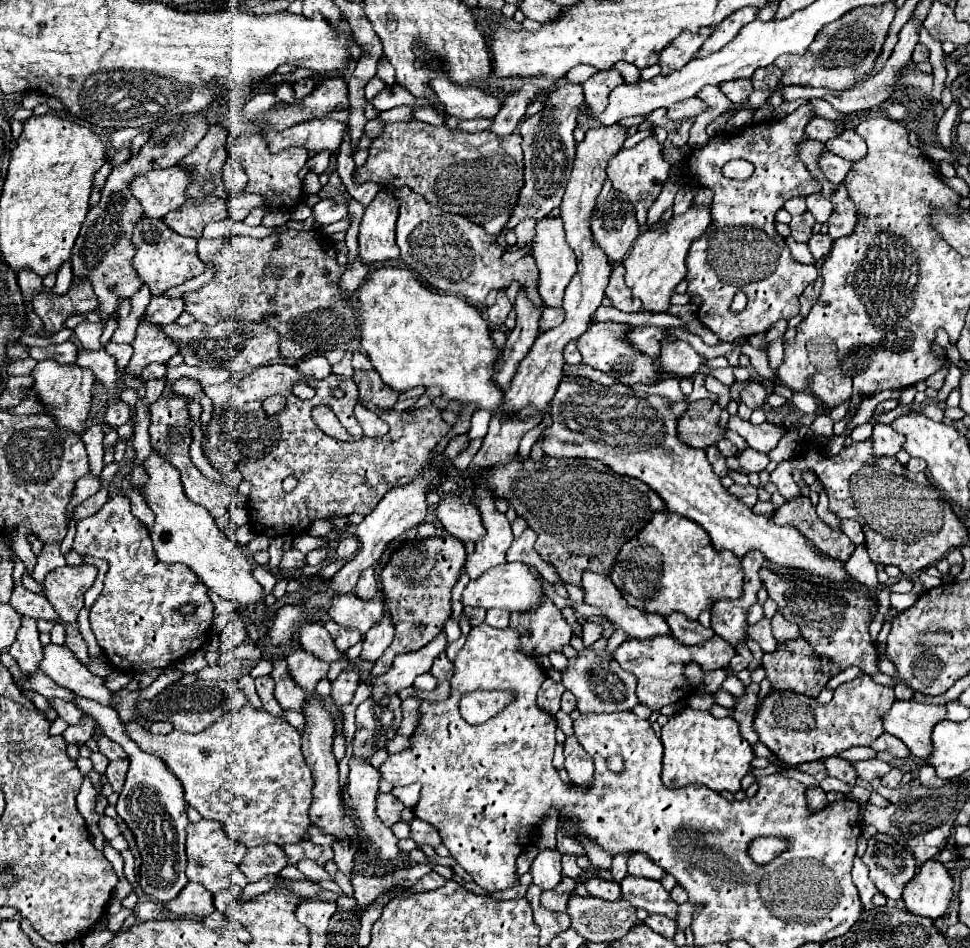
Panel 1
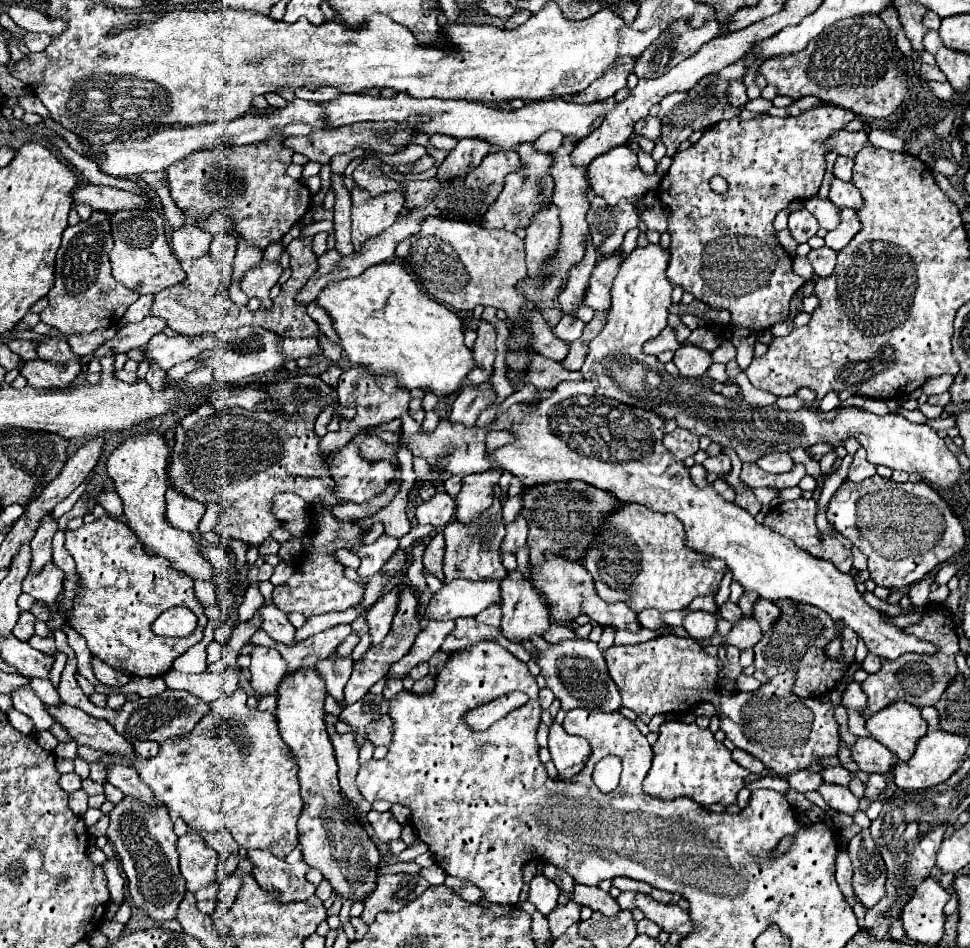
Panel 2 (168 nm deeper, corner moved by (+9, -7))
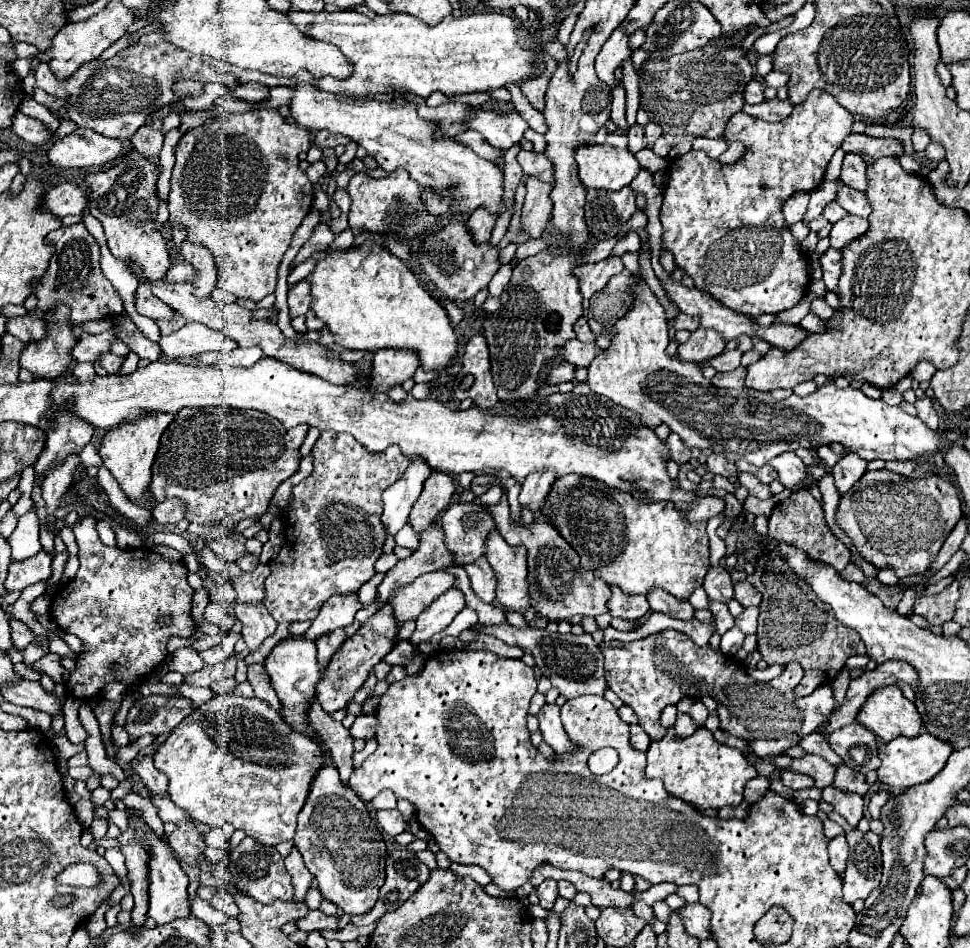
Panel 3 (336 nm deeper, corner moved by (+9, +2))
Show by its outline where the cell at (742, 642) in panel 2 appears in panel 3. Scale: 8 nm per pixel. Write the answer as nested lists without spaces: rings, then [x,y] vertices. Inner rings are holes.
[[[749,607],[745,609],[737,619],[735,619],[735,625],[745,633],[755,633],[757,631],[757,615],[759,615],[759,607]]]

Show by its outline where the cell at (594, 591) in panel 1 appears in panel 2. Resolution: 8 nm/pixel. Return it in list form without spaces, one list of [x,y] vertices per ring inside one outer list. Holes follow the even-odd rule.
[[[549,556],[549,560],[545,560],[545,564],[541,566],[531,566],[533,572],[533,582],[539,590],[543,590],[547,594],[547,600],[551,602],[551,618],[557,622],[571,622],[575,616],[579,616],[581,612],[585,612],[593,622],[601,624],[601,626],[615,626],[615,628],[625,628],[631,632],[641,630],[641,624],[635,616],[635,612],[629,612],[629,608],[625,608],[623,602],[615,602],[609,604],[605,600],[601,600],[601,596],[595,590],[595,582],[593,576],[585,570],[583,564],[579,562],[567,562],[567,560],[553,560]]]

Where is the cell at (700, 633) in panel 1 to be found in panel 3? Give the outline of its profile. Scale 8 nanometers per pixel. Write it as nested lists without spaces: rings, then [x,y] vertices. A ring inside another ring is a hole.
[[[609,585],[609,589],[611,589],[611,599],[607,601],[607,609],[611,617],[633,621],[649,611],[645,595],[627,595],[617,585]]]

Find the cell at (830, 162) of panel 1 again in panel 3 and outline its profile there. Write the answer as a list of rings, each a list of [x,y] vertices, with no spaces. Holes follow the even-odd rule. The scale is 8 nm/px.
[[[841,183],[841,195],[837,195],[837,203],[851,215],[857,215],[857,217],[869,217],[869,213],[873,211],[865,193],[861,191],[853,191],[851,187],[845,187]]]

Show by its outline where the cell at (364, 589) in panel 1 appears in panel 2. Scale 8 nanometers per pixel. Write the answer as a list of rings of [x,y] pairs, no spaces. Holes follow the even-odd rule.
[[[381,536],[375,544],[361,545],[353,548],[352,552],[361,558],[361,566],[357,568],[359,580],[357,584],[367,586],[367,582],[377,576],[377,572],[381,572],[383,564],[393,556],[393,552],[397,552],[399,542],[393,536]]]

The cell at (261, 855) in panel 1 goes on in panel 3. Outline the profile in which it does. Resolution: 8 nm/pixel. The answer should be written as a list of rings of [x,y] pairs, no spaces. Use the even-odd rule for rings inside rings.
[[[221,889],[221,891],[217,891],[217,893],[213,895],[211,905],[213,905],[215,909],[219,909],[221,913],[225,913],[227,917],[231,917],[231,919],[239,917],[239,907],[235,905],[235,901],[231,901],[229,891],[225,891],[225,889]]]

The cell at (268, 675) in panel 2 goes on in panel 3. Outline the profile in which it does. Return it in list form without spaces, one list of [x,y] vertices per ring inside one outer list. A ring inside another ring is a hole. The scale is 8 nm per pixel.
[[[235,603],[233,605],[233,615],[243,623],[243,641],[247,643],[249,651],[257,651],[257,647],[273,635],[277,629],[277,621],[265,611],[263,605],[247,605],[247,603]]]

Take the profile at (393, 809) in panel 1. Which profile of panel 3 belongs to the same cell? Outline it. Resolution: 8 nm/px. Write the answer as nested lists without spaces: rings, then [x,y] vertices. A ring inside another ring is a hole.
[[[391,809],[391,811],[377,811],[377,821],[381,823],[383,831],[389,833],[389,835],[399,835],[405,831],[407,823],[403,819],[403,815],[397,811],[397,809]]]

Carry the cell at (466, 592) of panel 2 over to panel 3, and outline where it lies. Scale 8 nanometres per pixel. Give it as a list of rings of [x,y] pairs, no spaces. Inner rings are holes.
[[[433,571],[417,577],[405,587],[399,587],[387,603],[393,607],[393,617],[397,623],[403,625],[407,621],[415,621],[423,609],[447,589],[453,589],[453,575],[445,571]]]

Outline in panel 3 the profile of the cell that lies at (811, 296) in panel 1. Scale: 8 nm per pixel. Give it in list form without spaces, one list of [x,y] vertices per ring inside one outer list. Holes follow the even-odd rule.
[[[817,299],[817,301],[813,301],[811,311],[813,311],[813,315],[817,315],[821,321],[831,319],[833,313],[835,313],[835,309],[831,309],[831,307],[825,303],[825,299]]]

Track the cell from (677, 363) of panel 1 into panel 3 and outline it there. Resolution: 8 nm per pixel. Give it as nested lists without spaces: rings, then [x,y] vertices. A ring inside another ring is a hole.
[[[699,327],[695,333],[691,333],[691,337],[679,345],[677,355],[683,361],[695,361],[701,363],[705,359],[717,357],[725,351],[725,339],[721,333],[717,333],[715,329],[705,329]]]

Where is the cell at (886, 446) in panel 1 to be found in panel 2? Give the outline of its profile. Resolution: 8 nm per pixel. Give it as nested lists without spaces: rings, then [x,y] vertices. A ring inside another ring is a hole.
[[[859,448],[855,452],[855,456],[853,456],[853,464],[851,464],[851,470],[849,470],[849,476],[847,478],[853,480],[853,482],[861,482],[861,480],[873,476],[875,472],[877,472],[877,466],[867,460],[865,448]]]

